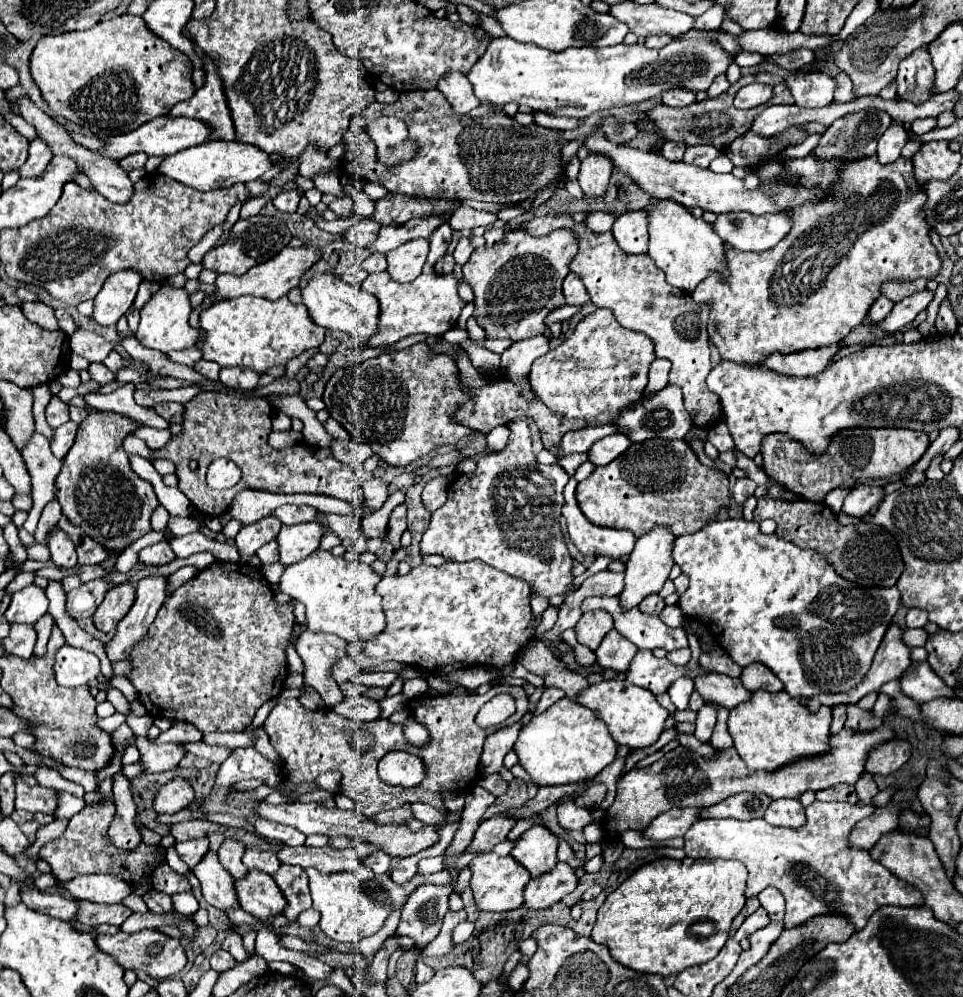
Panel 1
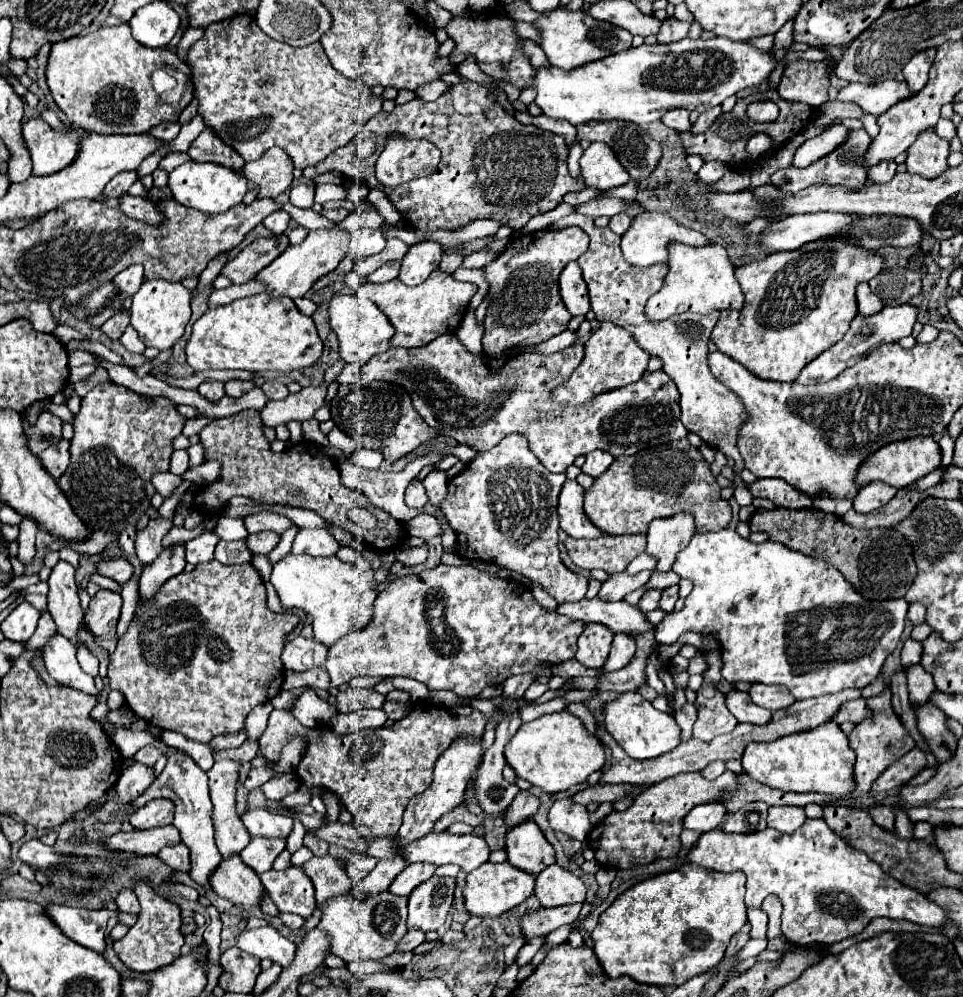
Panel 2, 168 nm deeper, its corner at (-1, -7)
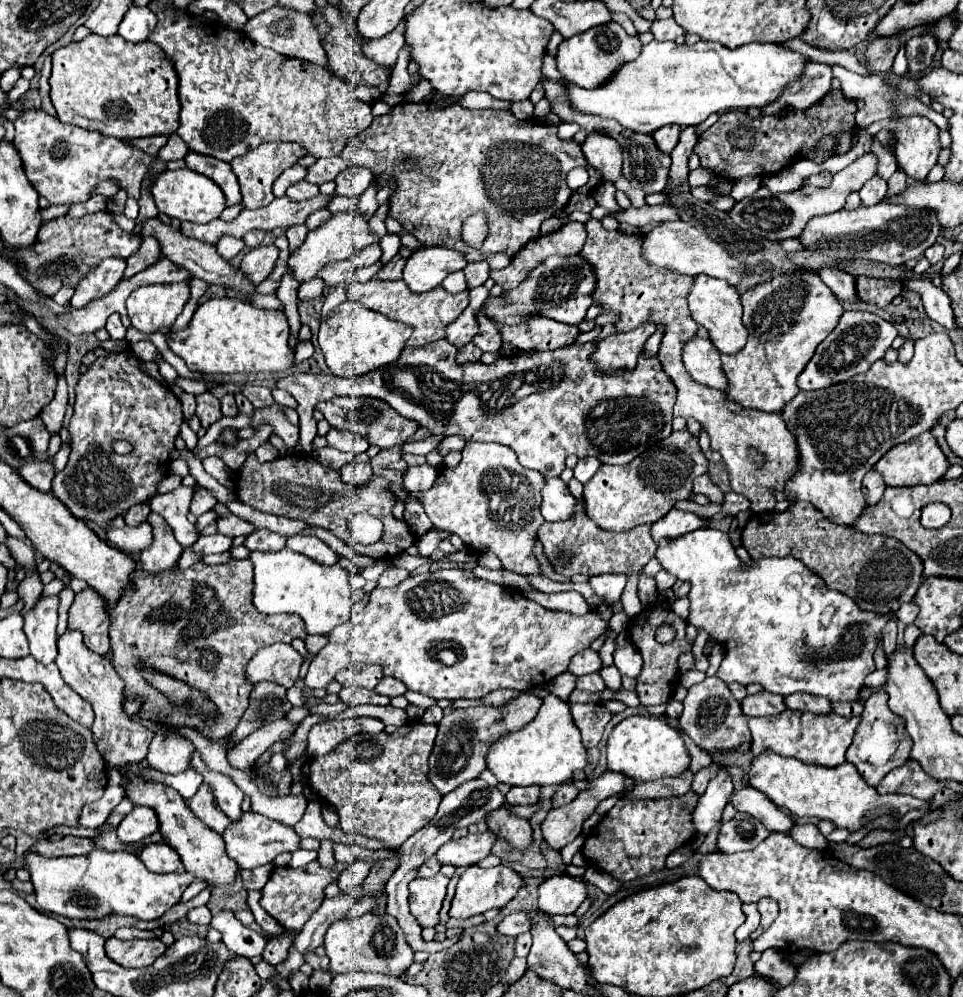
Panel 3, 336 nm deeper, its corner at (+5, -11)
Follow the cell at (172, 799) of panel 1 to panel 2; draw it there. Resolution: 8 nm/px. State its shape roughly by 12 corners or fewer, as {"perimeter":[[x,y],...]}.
{"perimeter":[[152,800],[130,816],[134,830],[172,824],[168,800]]}

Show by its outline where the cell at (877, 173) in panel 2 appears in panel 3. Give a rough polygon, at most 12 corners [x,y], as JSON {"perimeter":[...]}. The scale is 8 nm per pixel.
{"perimeter":[[872,176],[862,188],[864,206],[878,204],[888,190],[882,176]]}

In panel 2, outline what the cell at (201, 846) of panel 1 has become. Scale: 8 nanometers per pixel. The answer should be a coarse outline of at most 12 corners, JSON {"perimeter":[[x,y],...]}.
{"perimeter":[[186,844],[164,846],[156,854],[172,870],[188,872]]}

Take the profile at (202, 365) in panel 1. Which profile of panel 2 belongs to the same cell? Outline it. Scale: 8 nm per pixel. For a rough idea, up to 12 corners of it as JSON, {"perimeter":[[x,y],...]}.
{"perimeter":[[216,380],[200,384],[198,392],[210,402],[224,396],[224,384]]}

